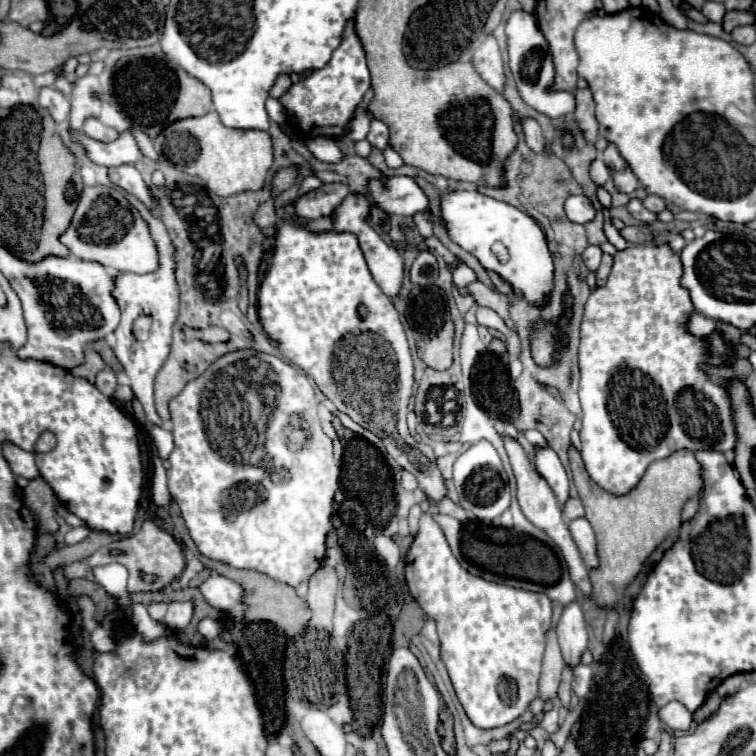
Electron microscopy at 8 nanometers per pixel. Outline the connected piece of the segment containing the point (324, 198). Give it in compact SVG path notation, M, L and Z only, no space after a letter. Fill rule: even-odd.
M327 183L315 191L309 191L305 195L301 195L295 201L295 215L301 219L319 219L325 215L331 215L331 211L335 209L335 205L339 205L339 201L343 201L343 197L349 195L349 185L345 183Z

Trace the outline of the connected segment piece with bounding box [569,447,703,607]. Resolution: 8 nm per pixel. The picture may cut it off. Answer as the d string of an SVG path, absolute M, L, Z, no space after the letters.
M573 447L569 449L569 461L571 461L571 469L573 469L575 487L579 491L579 497L583 501L583 505L585 505L585 517L593 525L593 529L597 533L597 549L599 549L599 561L601 561L601 565L599 565L599 569L591 569L589 571L589 577L591 577L591 583L593 583L593 599L595 599L597 605L617 607L619 601L621 601L621 597L623 597L625 587L641 571L641 565L651 555L651 551L665 539L665 535L669 531L679 529L679 525L681 525L681 513L679 513L679 509L683 507L683 501L697 497L699 491L701 491L701 483L703 483L701 481L701 469L699 469L699 463L695 461L693 451L681 449L679 453L673 453L667 459L653 461L647 467L645 475L641 477L641 481L629 493L613 495L613 493L601 489L599 485L595 485L595 481L585 471L581 455Z

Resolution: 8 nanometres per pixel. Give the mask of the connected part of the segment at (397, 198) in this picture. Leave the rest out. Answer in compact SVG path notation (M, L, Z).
M389 177L383 185L381 181L369 181L369 193L377 207L387 213L415 215L429 209L429 197L411 177Z

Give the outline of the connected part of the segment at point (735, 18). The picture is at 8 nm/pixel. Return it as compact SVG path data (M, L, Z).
M729 11L729 13L725 13L721 25L723 25L723 31L731 33L735 27L739 27L739 25L751 25L753 21L755 21L753 13L747 13L747 11Z

